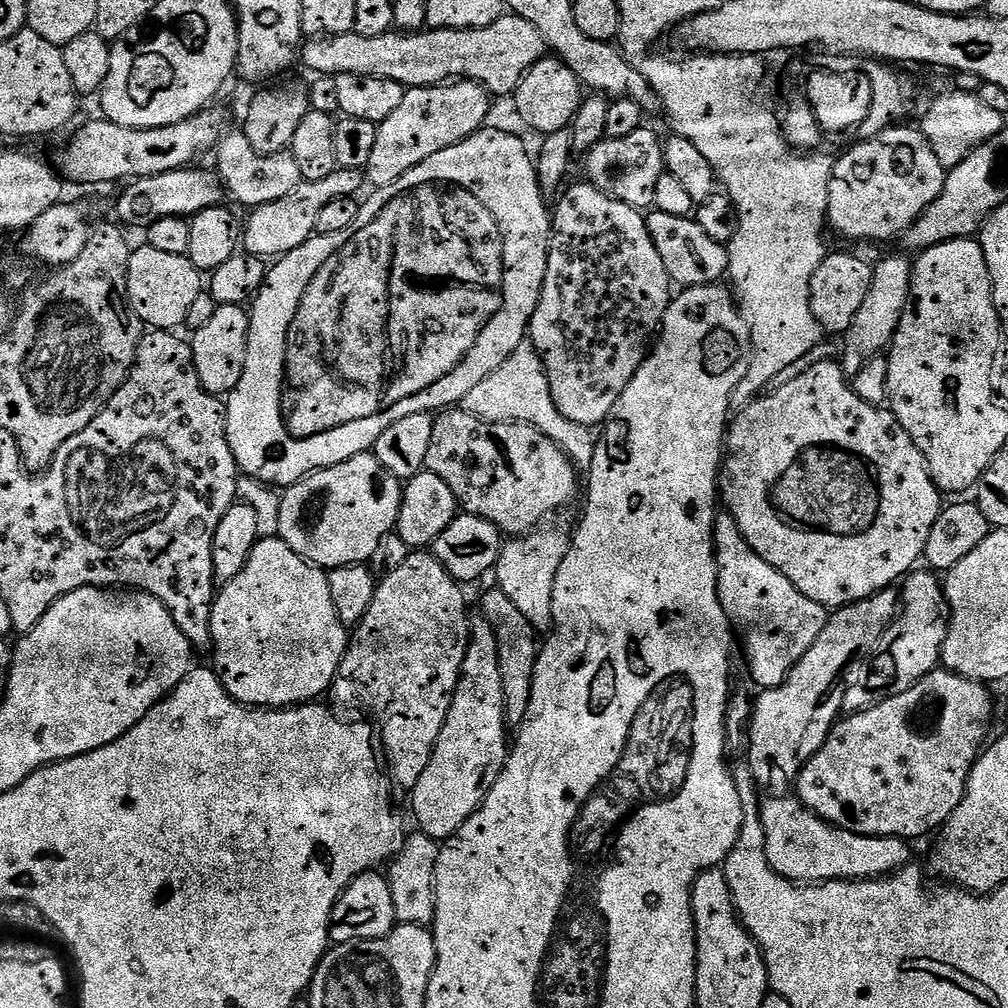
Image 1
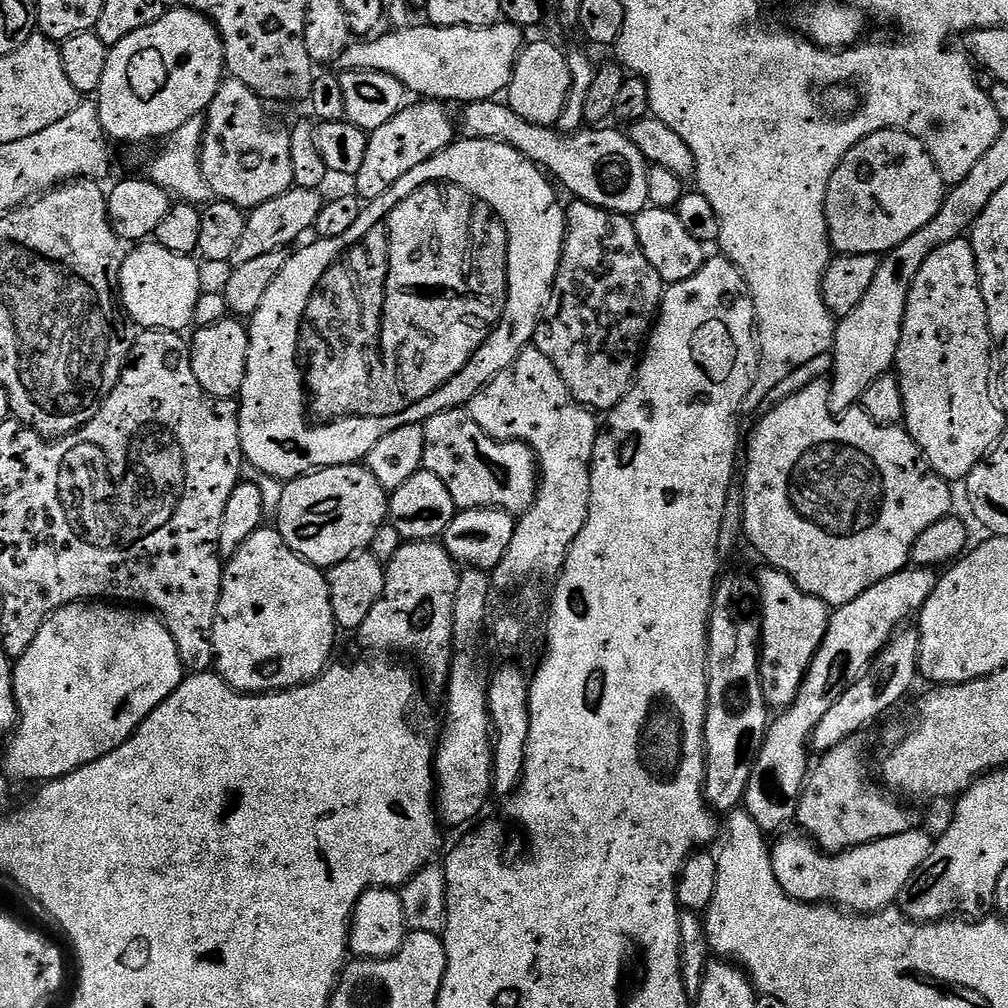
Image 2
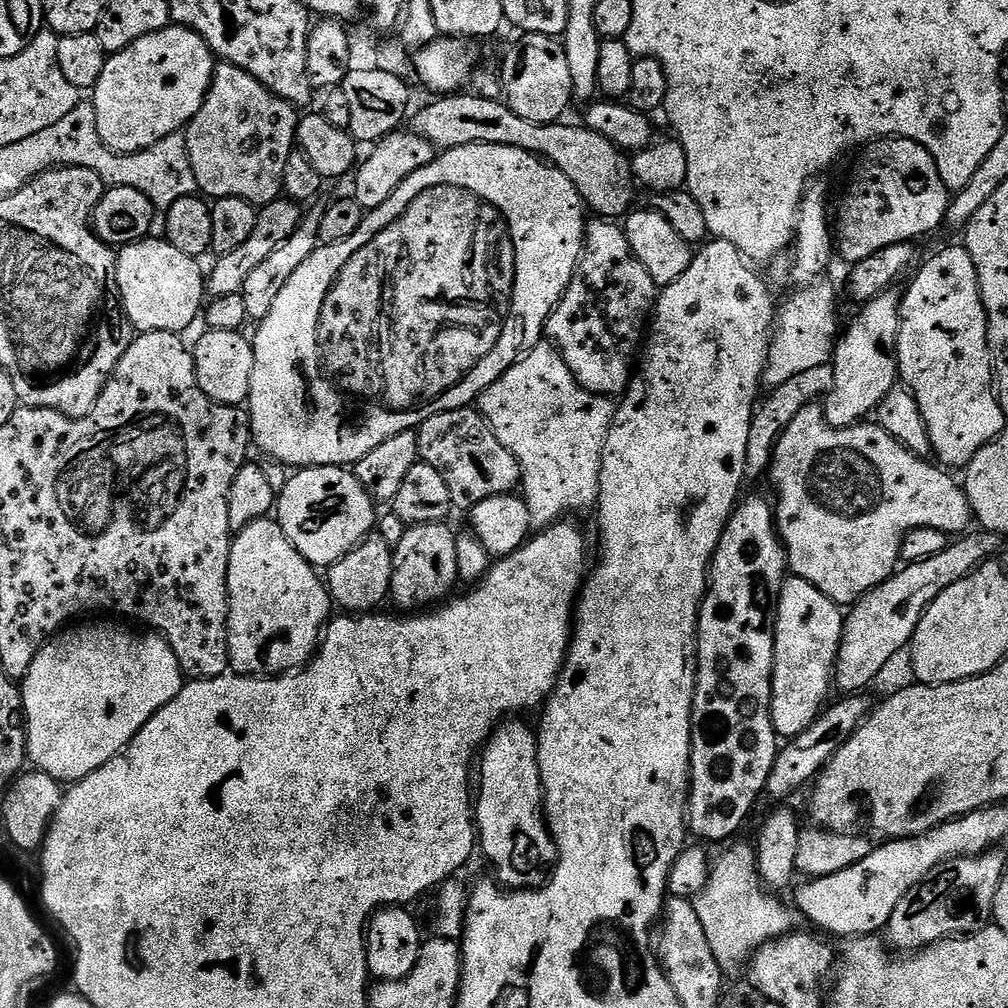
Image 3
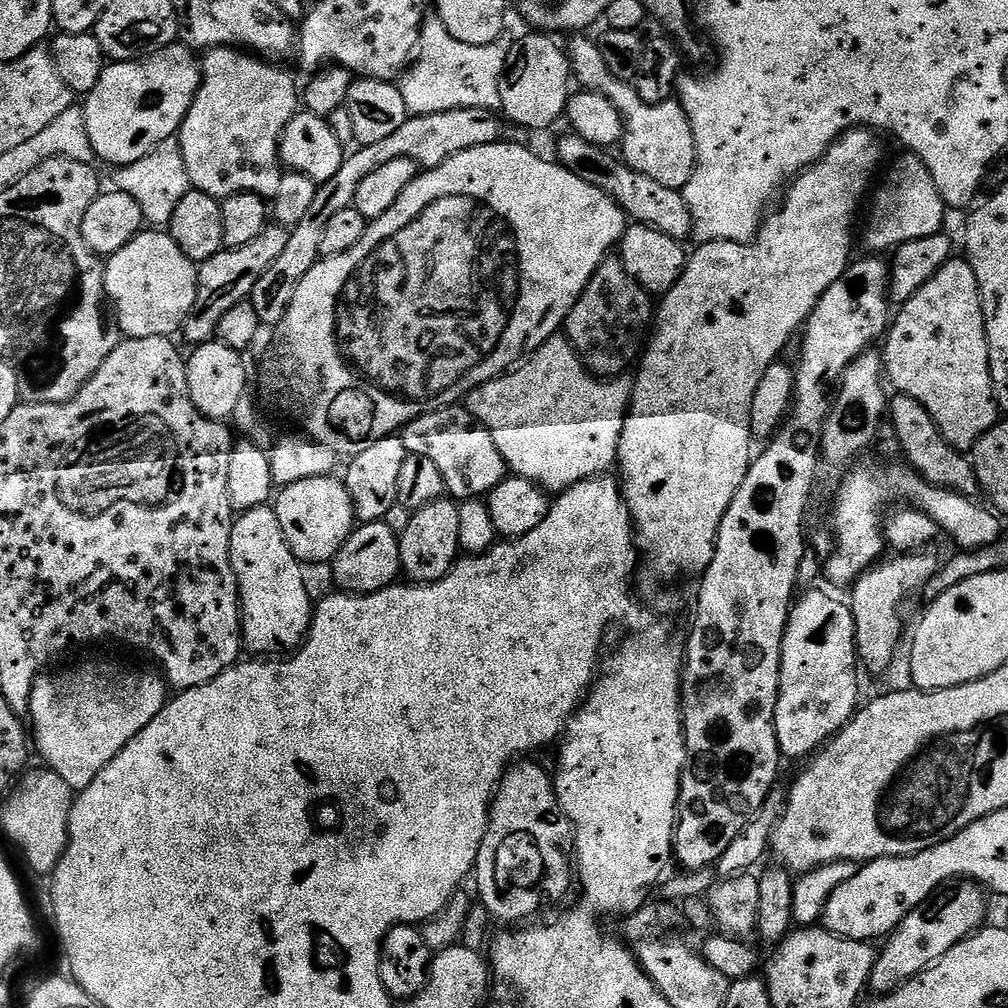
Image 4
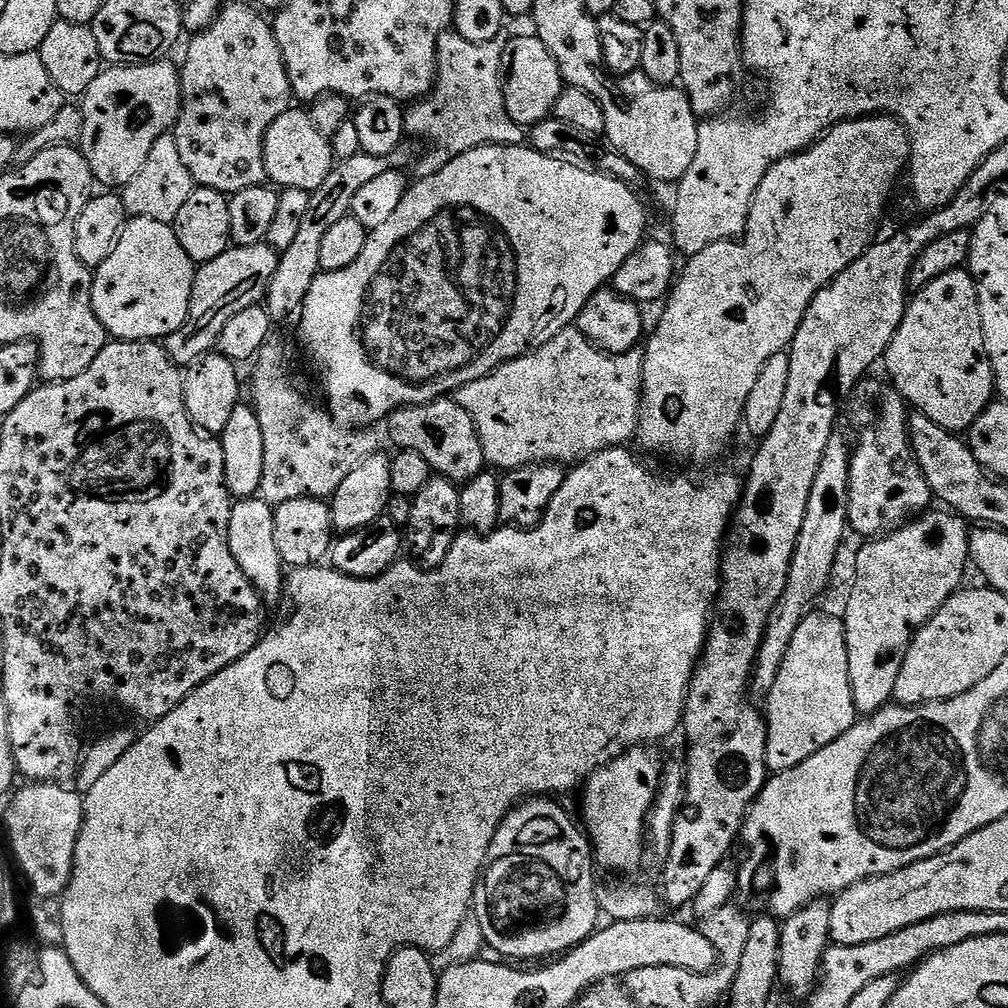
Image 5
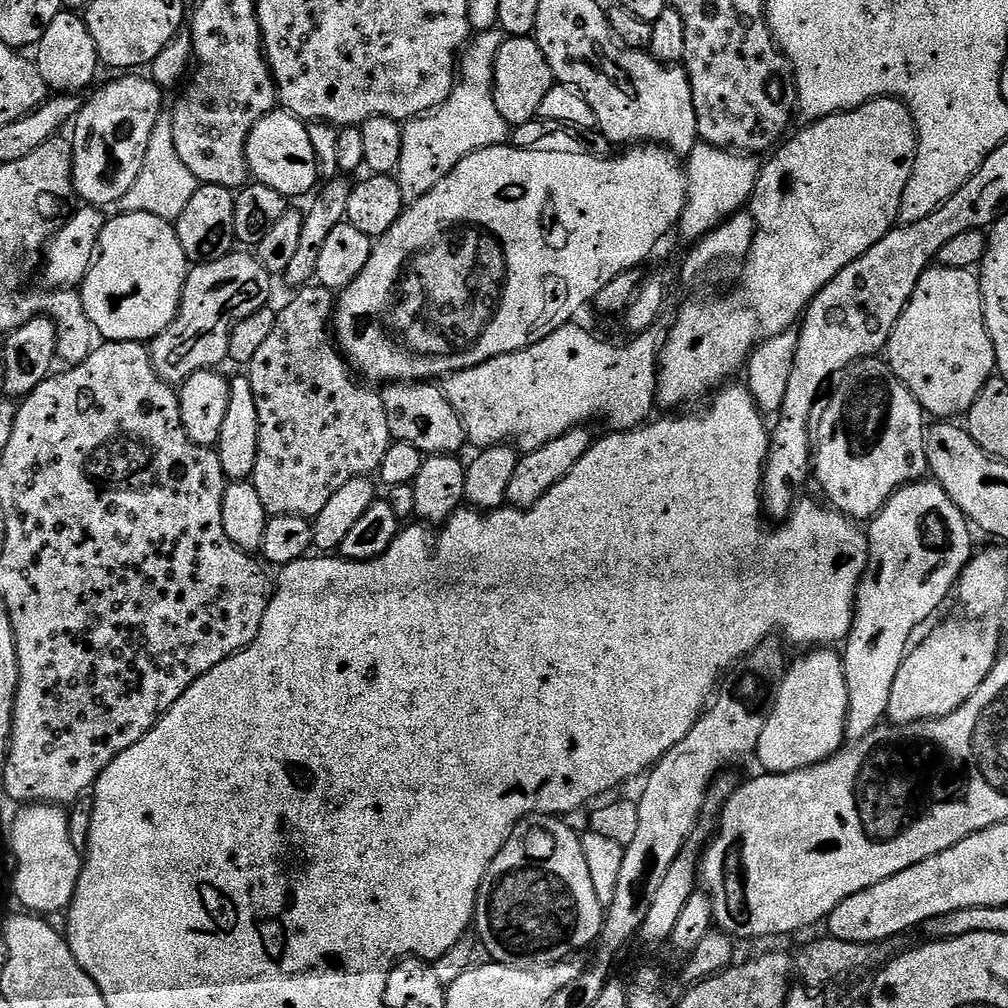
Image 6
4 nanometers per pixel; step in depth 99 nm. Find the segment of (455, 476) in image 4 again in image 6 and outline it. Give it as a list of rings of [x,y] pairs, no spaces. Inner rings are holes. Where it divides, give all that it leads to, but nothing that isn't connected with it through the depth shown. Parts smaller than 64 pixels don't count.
[[[392,382],[380,392],[393,441],[414,446],[428,456],[450,456],[465,447],[464,424],[444,397],[443,387],[432,382]]]

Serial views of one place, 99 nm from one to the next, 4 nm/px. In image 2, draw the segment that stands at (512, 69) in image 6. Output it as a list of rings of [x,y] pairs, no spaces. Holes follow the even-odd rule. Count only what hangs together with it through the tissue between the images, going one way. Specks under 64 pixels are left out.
[[[536,40],[533,44],[531,41],[520,49],[512,81],[508,83],[506,103],[514,110],[514,114],[526,118],[526,122],[555,126],[566,106],[571,85],[570,66],[565,49],[560,49],[548,40]]]

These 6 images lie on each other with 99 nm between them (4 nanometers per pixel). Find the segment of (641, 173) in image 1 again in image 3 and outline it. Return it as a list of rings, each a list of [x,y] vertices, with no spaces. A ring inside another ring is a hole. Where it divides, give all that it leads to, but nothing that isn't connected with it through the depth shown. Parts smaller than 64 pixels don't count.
[[[444,94],[433,99],[436,100],[433,104],[426,105],[416,117],[411,117],[410,131],[415,136],[429,140],[437,150],[471,144],[497,144],[526,150],[566,174],[585,205],[591,211],[593,208],[601,217],[620,218],[633,207],[634,177],[629,157],[609,140],[602,138],[602,134],[592,132],[586,126],[575,128],[572,124],[564,124],[565,122],[526,122],[526,118],[518,118],[518,114],[514,114],[514,110],[510,110],[503,99],[479,94],[464,95]]]

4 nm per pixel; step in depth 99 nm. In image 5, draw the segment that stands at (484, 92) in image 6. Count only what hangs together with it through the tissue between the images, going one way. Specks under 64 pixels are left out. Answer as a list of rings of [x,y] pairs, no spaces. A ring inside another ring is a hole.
[[[455,30],[443,32],[436,43],[436,87],[424,97],[407,105],[404,114],[404,130],[409,137],[432,140],[433,148],[414,164],[416,176],[421,180],[430,178],[442,170],[454,158],[486,144],[520,146],[526,140],[525,125],[514,122],[506,110],[504,97],[504,51],[508,40],[503,35],[495,36],[490,42],[470,42]]]

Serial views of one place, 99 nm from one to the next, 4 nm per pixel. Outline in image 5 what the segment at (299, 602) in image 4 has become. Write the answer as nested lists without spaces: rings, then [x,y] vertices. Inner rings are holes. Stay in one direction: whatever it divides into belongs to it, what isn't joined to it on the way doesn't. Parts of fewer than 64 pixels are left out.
[[[240,498],[233,503],[230,522],[228,523],[228,545],[234,562],[242,566],[242,574],[250,578],[265,601],[281,599],[286,588],[286,568],[278,554],[278,542],[274,542],[273,505],[259,498]]]

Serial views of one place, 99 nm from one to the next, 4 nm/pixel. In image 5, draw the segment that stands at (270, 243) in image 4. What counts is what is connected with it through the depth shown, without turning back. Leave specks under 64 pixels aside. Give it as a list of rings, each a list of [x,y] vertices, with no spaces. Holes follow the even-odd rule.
[[[265,242],[241,248],[230,246],[218,254],[218,258],[199,265],[186,322],[173,336],[167,337],[168,357],[178,366],[186,366],[194,362],[194,358],[213,351],[219,345],[222,326],[226,326],[238,310],[260,304],[267,297],[270,278],[274,278],[279,261],[276,249]]]

